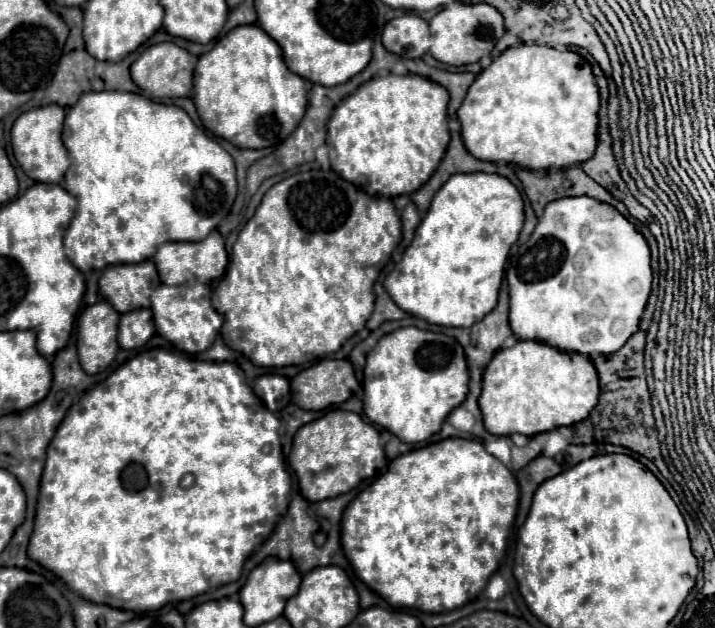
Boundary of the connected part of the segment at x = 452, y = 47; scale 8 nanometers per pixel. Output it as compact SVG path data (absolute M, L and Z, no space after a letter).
M455 1L429 21L429 29L431 29L431 41L433 41L429 53L445 65L461 67L467 63L475 63L483 55L493 51L495 43L503 37L503 15L487 3L467 5L467 3Z

